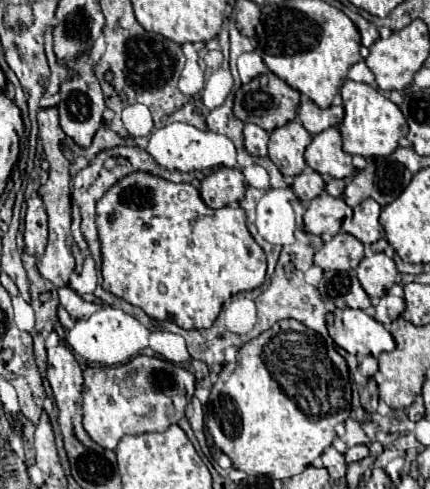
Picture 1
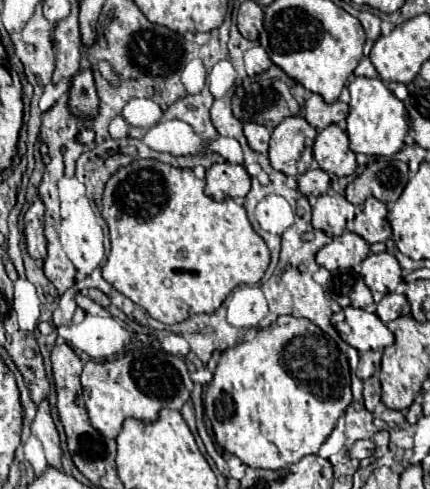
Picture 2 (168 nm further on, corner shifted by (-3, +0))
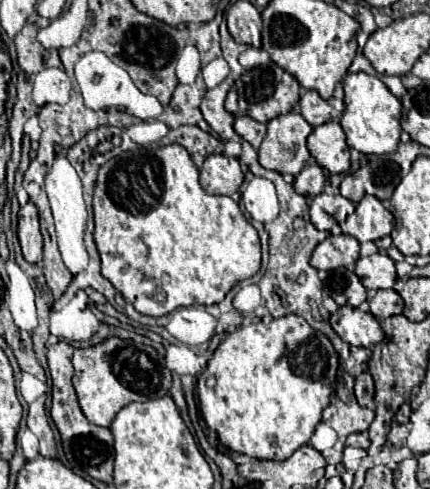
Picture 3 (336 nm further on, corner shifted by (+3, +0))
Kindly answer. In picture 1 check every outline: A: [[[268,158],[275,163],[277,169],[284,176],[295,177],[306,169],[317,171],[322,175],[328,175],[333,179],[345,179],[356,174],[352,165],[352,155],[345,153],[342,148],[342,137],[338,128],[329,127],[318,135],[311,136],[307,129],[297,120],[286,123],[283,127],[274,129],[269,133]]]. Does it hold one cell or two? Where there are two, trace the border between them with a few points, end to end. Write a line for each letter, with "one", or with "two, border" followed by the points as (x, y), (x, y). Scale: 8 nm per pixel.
A: two, border (312, 136), (303, 153), (307, 168)

